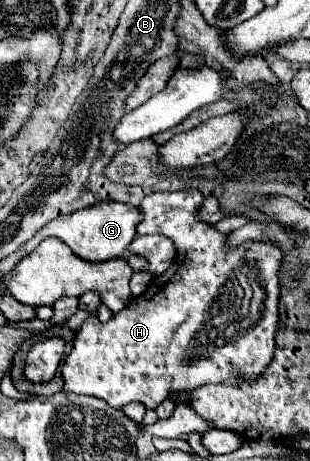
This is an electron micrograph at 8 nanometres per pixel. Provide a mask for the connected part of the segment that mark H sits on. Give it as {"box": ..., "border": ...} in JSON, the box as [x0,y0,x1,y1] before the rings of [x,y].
{"box":[62,189,284,409],"border":[[[198,189],[160,191],[142,199],[138,235],[166,235],[172,239],[178,255],[166,273],[154,277],[144,295],[133,298],[130,305],[112,315],[108,323],[90,317],[80,327],[72,351],[62,365],[64,391],[106,399],[114,409],[122,409],[130,401],[142,401],[154,409],[172,389],[192,391],[206,383],[234,383],[232,377],[238,373],[246,379],[254,379],[266,369],[272,359],[274,333],[278,329],[278,271],[284,253],[278,245],[262,241],[248,241],[236,249],[226,249],[228,235],[200,221],[198,211],[202,201],[204,195]]]}

